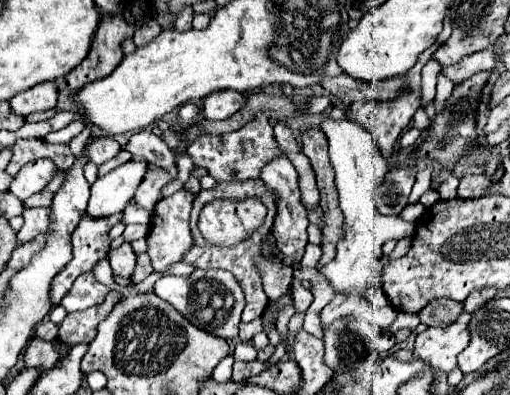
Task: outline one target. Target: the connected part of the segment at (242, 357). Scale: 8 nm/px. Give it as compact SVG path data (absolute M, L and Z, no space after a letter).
M239 343L235 347L235 359L237 361L255 361L257 359L257 349L251 343Z

